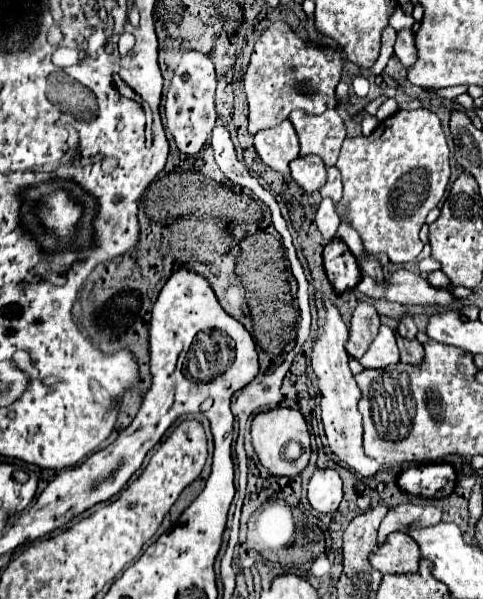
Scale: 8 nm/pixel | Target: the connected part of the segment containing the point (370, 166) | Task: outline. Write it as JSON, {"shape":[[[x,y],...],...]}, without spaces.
{"shape":[[[426,108],[418,110],[400,110],[378,124],[378,128],[370,136],[358,136],[358,138],[346,138],[336,162],[336,168],[342,174],[344,184],[344,198],[336,206],[340,214],[344,214],[356,232],[360,234],[364,248],[372,254],[386,252],[389,260],[395,264],[405,264],[417,260],[424,244],[418,238],[420,228],[426,222],[426,214],[436,208],[440,202],[446,184],[450,180],[450,164],[448,164],[448,142],[444,136],[444,130],[440,126],[440,120],[434,112]]]}

